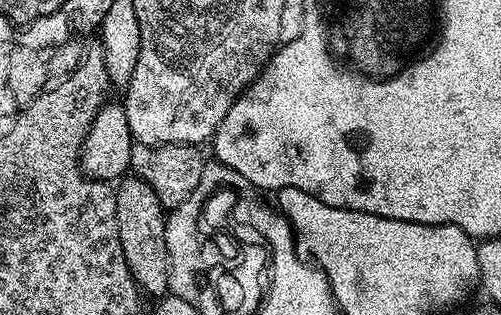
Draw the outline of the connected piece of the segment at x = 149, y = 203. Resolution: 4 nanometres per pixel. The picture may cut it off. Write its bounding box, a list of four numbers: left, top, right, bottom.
[115,174,171,298]

